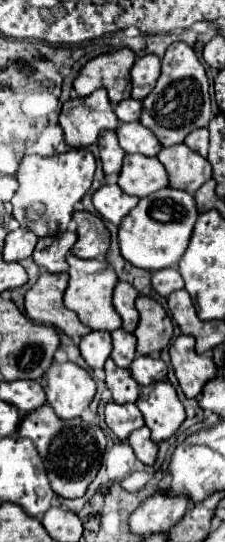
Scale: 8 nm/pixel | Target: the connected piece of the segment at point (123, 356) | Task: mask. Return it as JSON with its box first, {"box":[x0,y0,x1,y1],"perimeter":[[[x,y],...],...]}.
{"box":[112,329,136,369],"perimeter":[[[116,329],[112,333],[112,341],[114,341],[114,349],[112,349],[112,359],[118,367],[128,369],[134,355],[136,355],[136,337],[134,333],[128,333],[124,329]]]}

